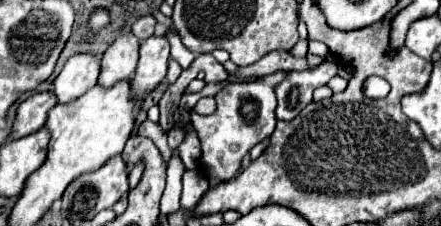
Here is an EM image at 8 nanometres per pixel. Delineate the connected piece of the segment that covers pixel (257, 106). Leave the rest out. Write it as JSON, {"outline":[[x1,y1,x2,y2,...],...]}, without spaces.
{"outline":[[276,71,274,75,254,79,254,81,232,81,228,83,218,95,216,103,218,109,212,115,198,115,190,113,190,121,198,131,202,143,202,157,200,163,204,165,206,175,216,177,218,181,232,179,240,171,242,157,262,139,270,137,276,127,276,95,274,87,288,75,288,71]]}

